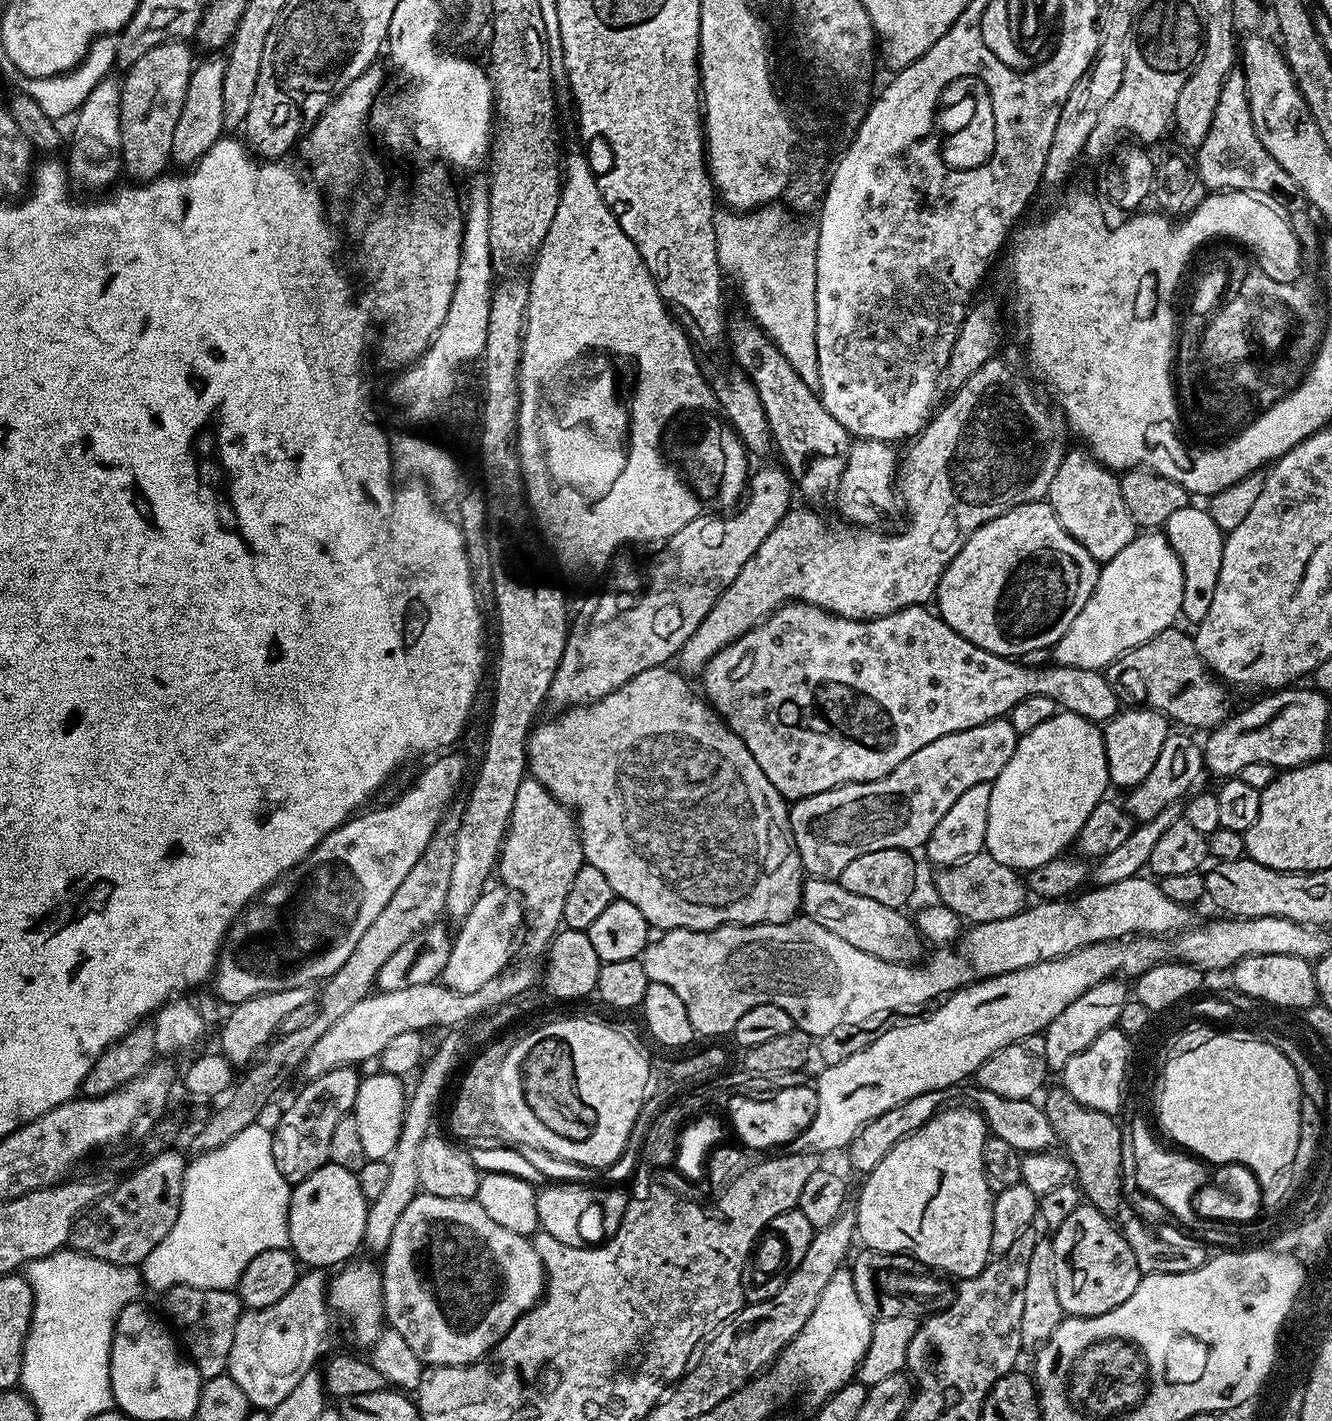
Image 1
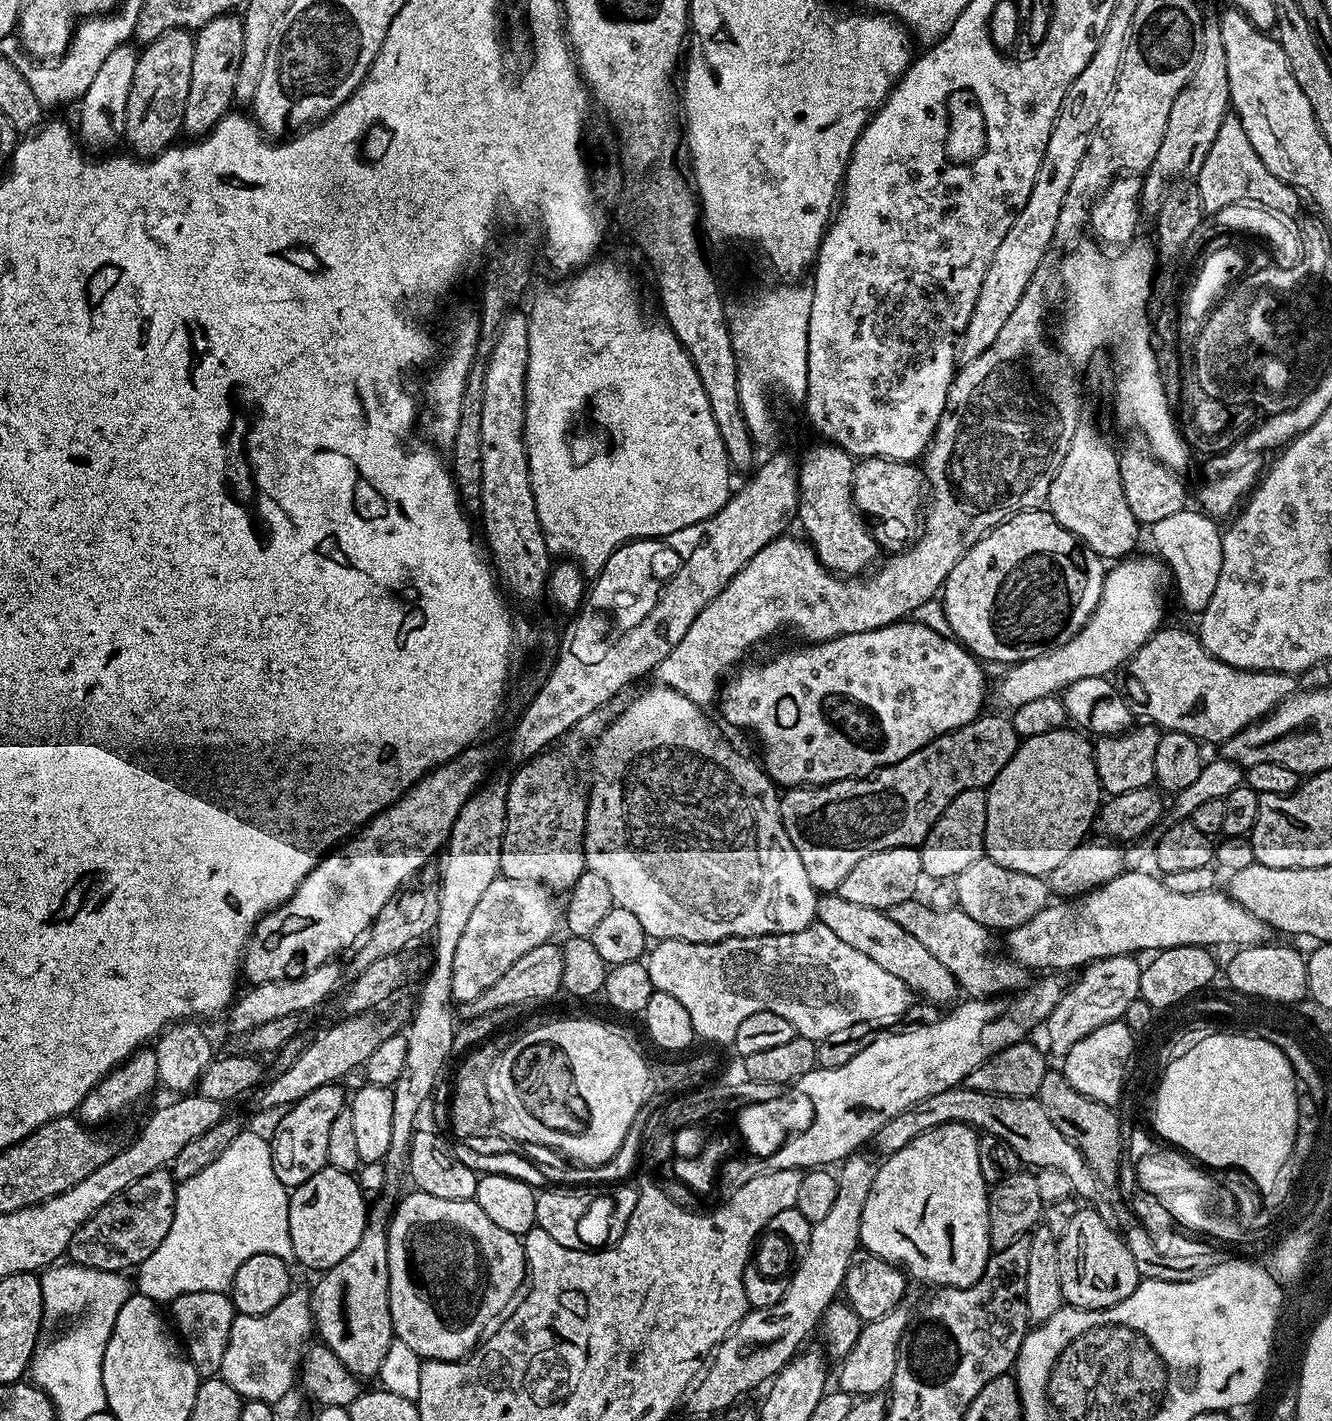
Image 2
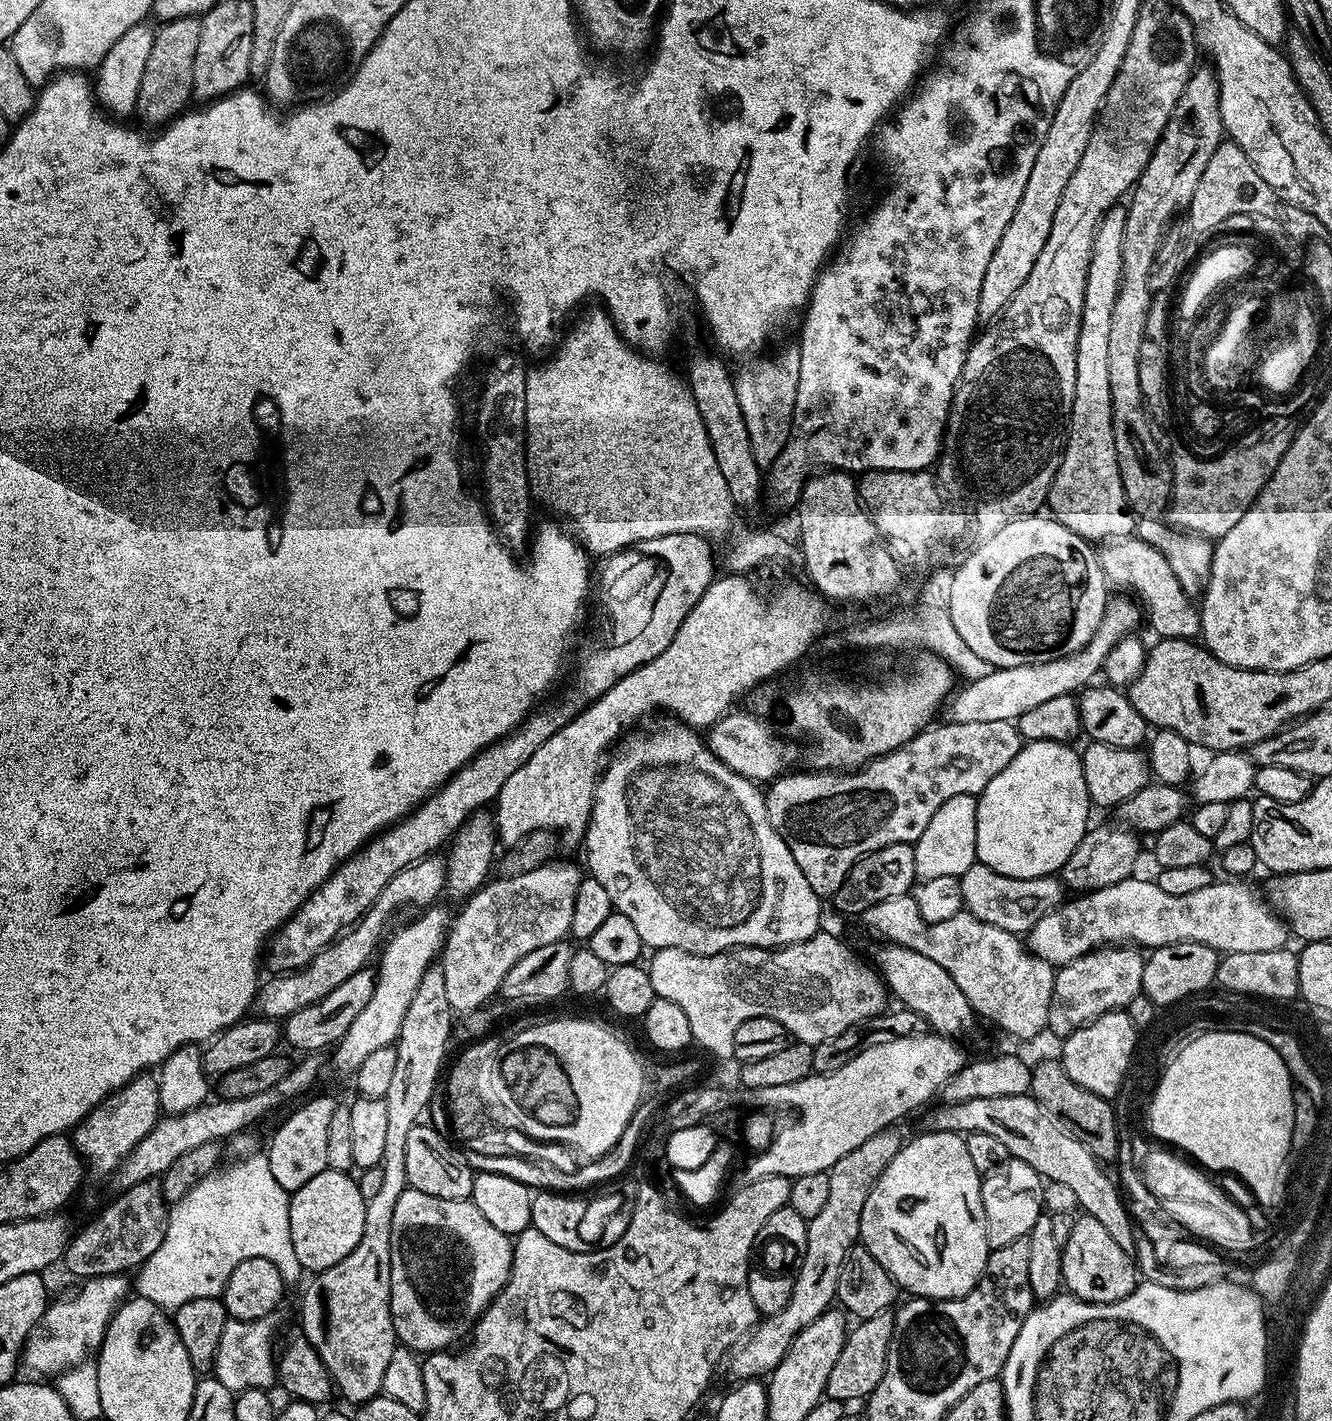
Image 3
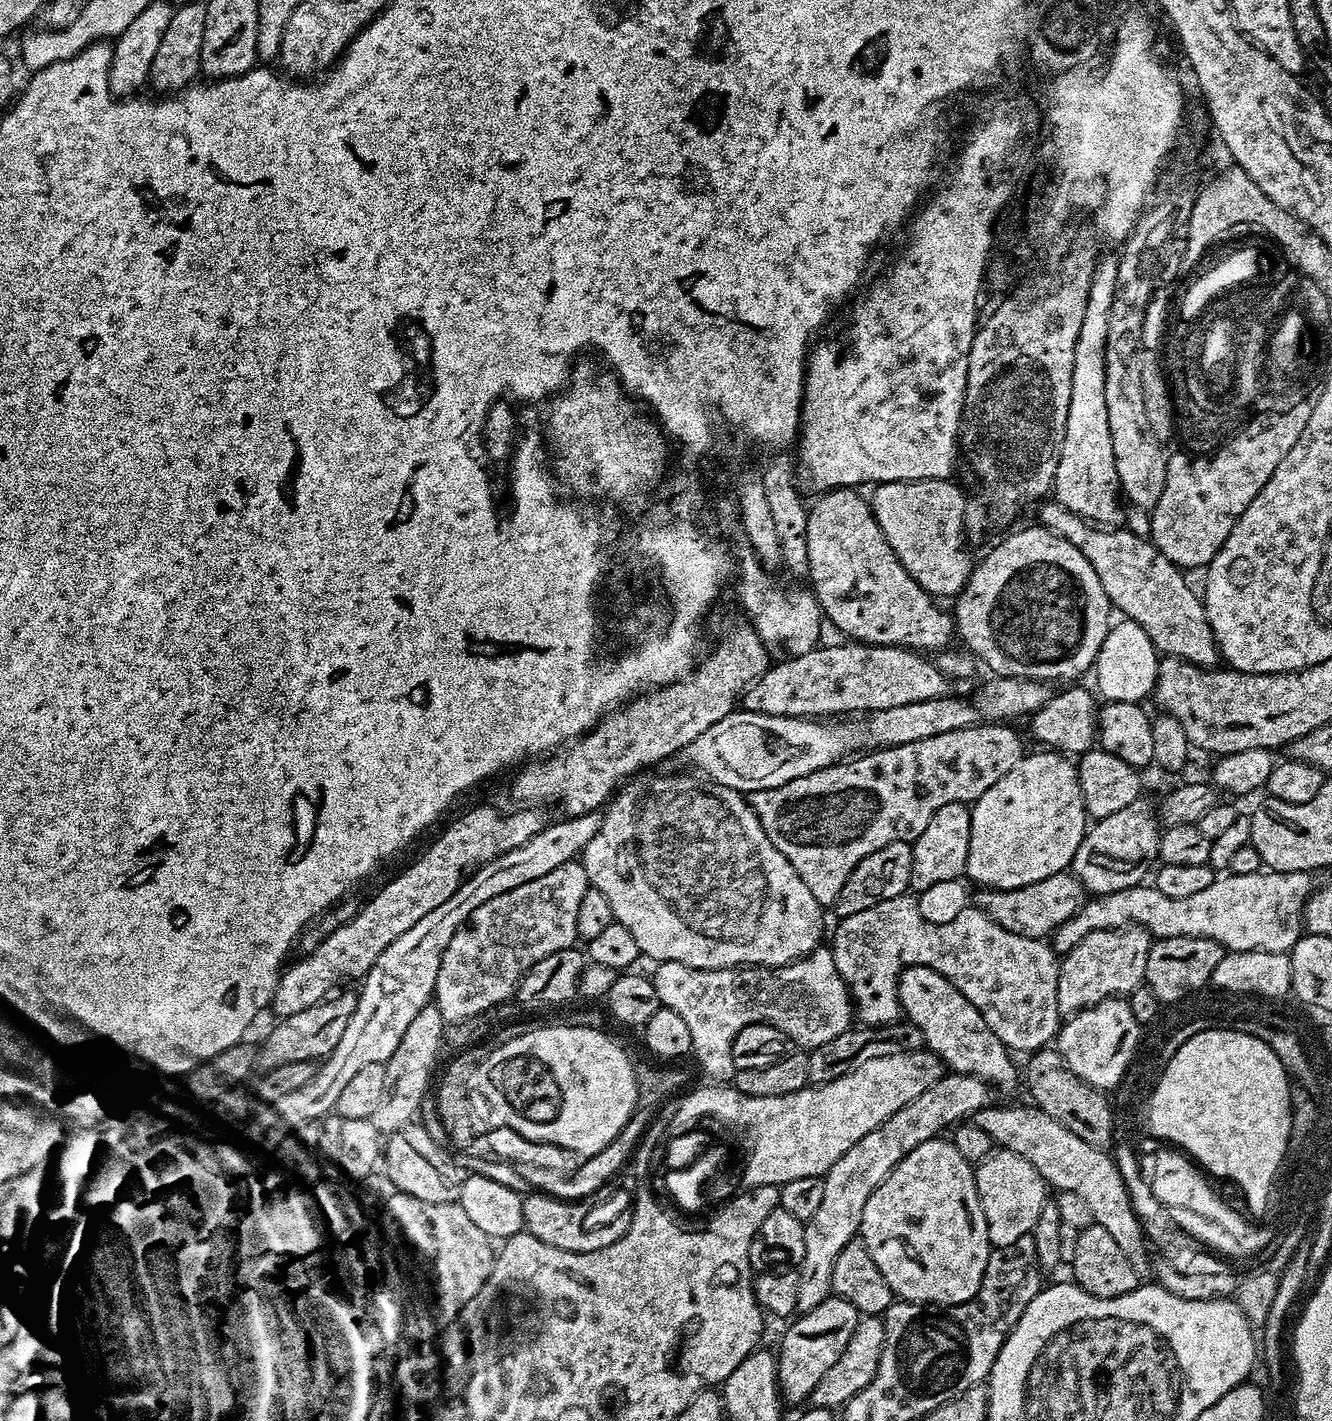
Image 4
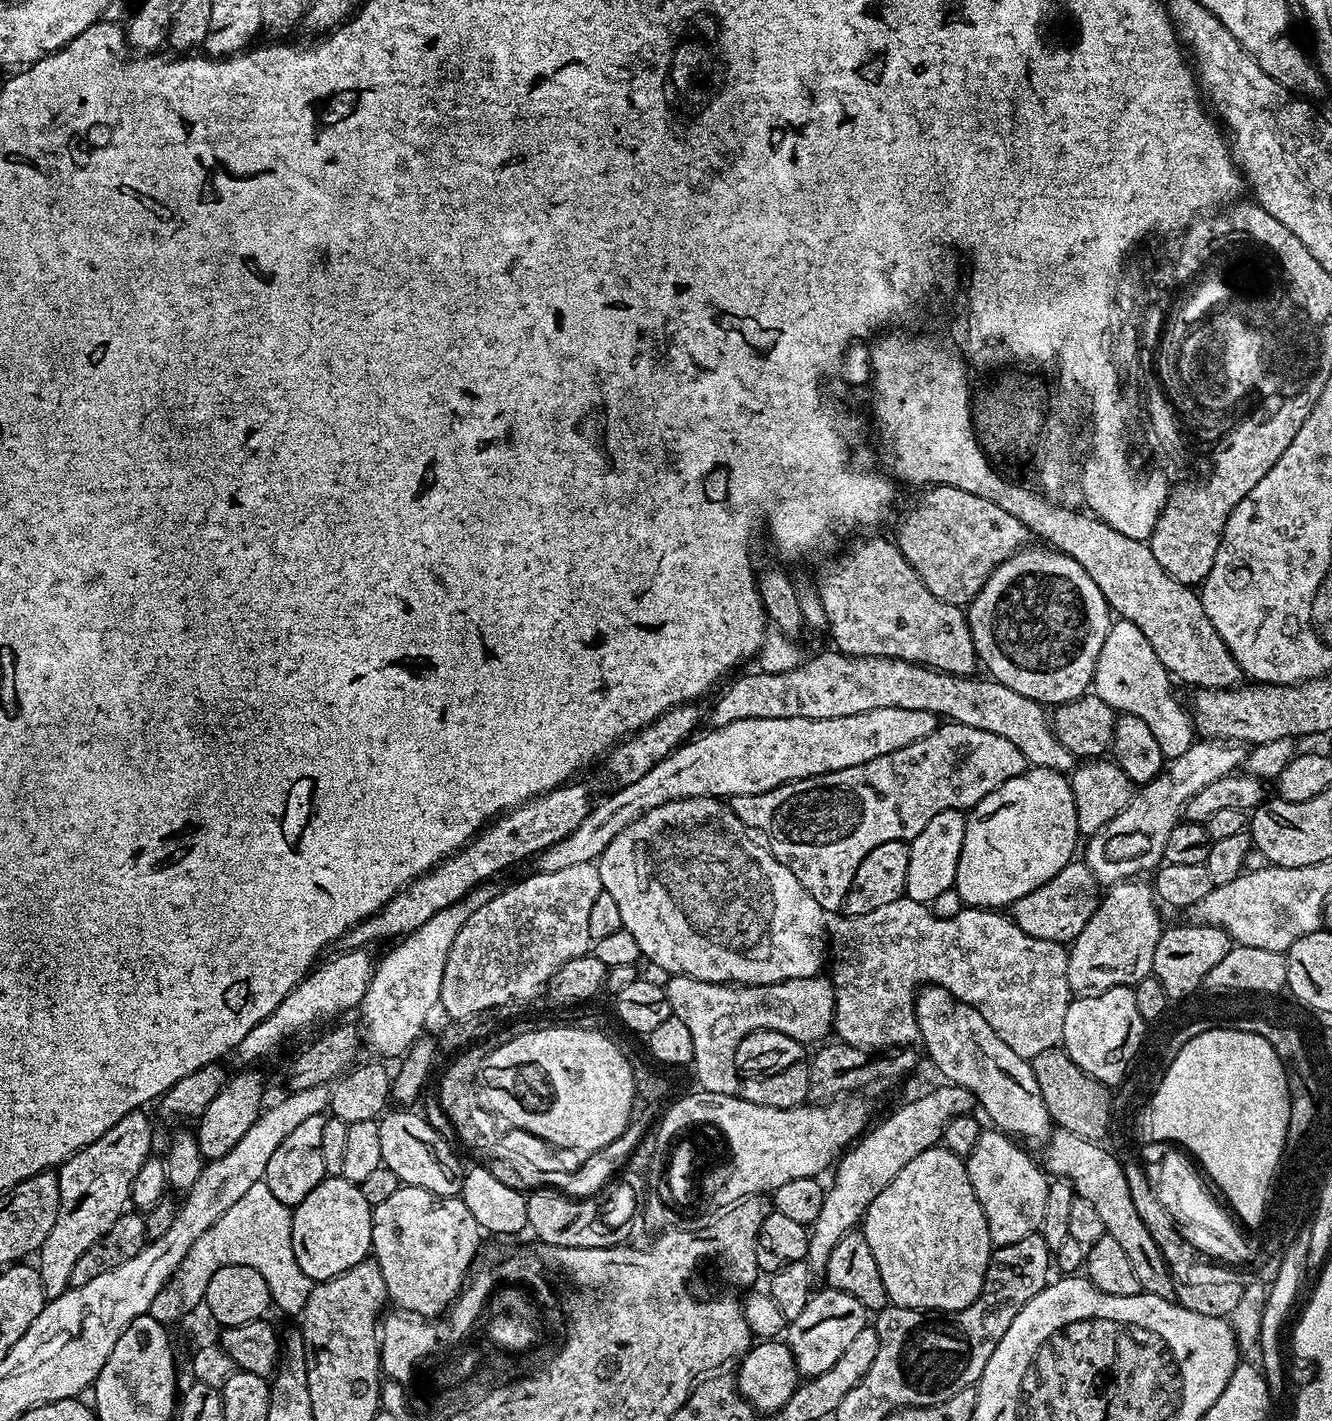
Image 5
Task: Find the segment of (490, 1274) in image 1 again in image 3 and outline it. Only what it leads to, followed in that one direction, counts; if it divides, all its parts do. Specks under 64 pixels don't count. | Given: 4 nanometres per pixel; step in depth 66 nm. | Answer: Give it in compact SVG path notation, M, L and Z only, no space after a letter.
M411 1186L405 1188L402 1198L394 1205L394 1226L390 1230L390 1314L394 1322L397 1341L403 1347L412 1349L417 1354L431 1354L441 1350L451 1349L455 1340L460 1340L464 1335L475 1329L476 1321L487 1310L492 1299L501 1292L508 1275L512 1269L512 1246L513 1241L502 1230L490 1226L486 1218L482 1218L482 1210L473 1204L471 1199L451 1200L450 1198L434 1198L434 1194L422 1194L422 1190Z

